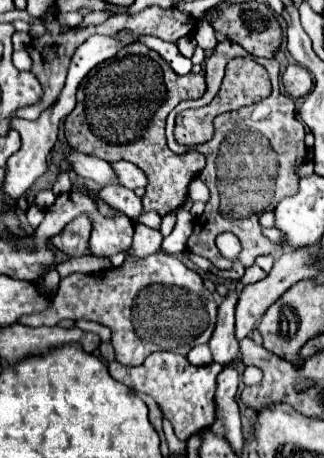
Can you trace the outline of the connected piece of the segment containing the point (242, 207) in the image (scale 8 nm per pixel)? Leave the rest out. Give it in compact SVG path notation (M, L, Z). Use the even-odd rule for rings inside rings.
M222 40L216 44L212 54L206 58L206 78L208 78L208 90L202 98L192 100L192 102L180 102L166 120L166 138L168 138L168 148L176 154L186 154L186 152L200 152L206 156L206 168L202 170L202 180L210 188L210 202L206 204L204 214L194 220L194 232L188 238L188 250L194 254L200 254L208 258L216 268L228 270L232 268L232 260L224 258L218 248L216 248L216 236L222 232L232 232L240 238L242 252L238 254L238 260L244 266L254 264L254 258L260 254L270 254L278 252L280 244L270 242L266 236L262 236L260 228L260 214L274 210L276 202L284 196L292 196L298 190L298 172L296 168L302 164L306 156L304 148L304 136L306 130L302 122L296 120L294 116L294 100L290 96L284 96L280 92L280 66L274 58L262 58L262 66L268 70L270 80L272 80L272 96L266 98L264 102L256 102L256 106L244 106L244 110L236 110L232 114L220 114L214 118L214 138L206 144L200 146L180 146L174 140L174 118L178 112L186 108L198 108L206 106L214 100L214 96L220 90L222 78L224 78L224 68L228 60L236 56L250 56L240 44L232 40Z

